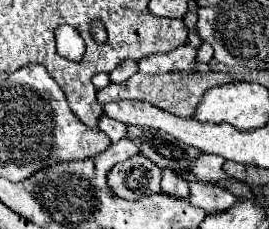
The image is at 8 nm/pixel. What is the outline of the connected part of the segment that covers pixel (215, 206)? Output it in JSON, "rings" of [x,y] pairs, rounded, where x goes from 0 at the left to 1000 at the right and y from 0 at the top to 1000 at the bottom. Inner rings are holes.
{"rings":[[[755,790],[703,799],[703,886],[762,913],[770,930],[829,921],[859,904],[874,878],[881,860],[807,799],[755,799]]]}

